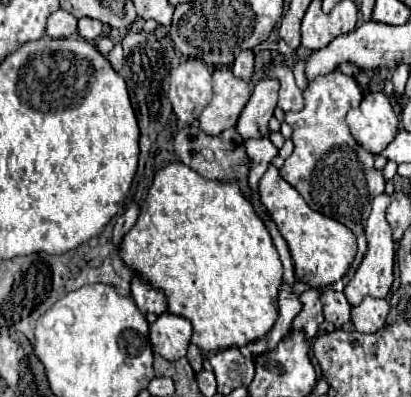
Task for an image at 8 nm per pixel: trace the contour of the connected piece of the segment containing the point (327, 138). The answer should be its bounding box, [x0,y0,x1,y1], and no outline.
[280,71,384,251]

